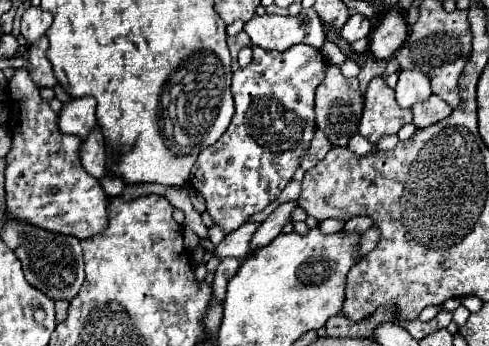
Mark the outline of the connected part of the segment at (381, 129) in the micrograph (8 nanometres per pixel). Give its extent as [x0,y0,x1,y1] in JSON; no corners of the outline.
[359,77,411,145]

